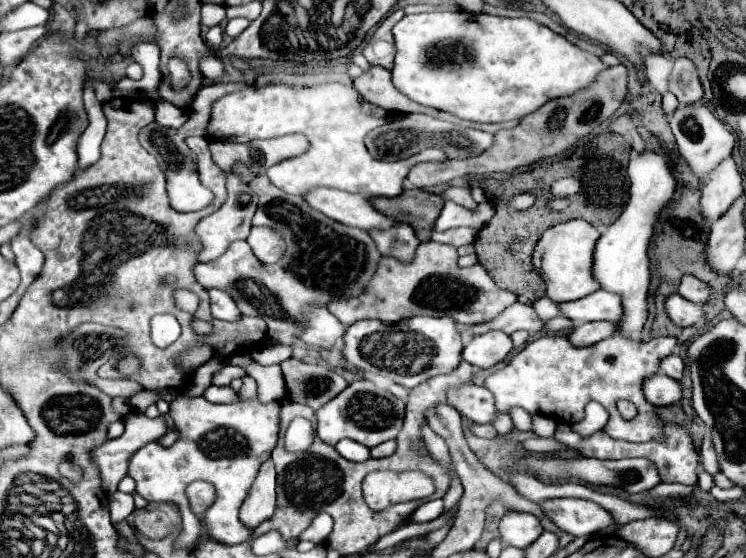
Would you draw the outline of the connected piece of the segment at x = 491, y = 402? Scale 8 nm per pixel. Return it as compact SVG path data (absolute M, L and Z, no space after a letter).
M470 382L452 388L448 392L448 400L458 412L462 412L464 416L472 418L478 424L492 424L498 414L494 394L488 388Z

